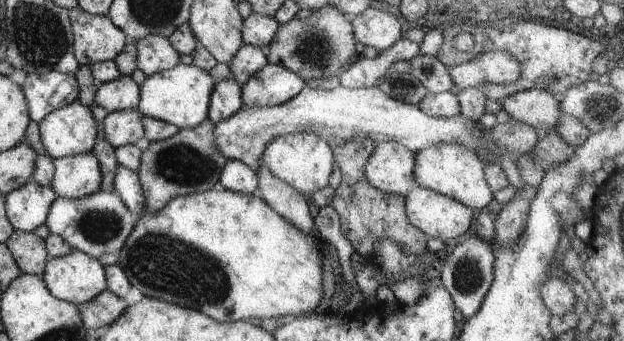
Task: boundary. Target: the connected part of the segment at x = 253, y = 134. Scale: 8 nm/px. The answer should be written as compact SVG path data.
M306 85L296 96L278 106L242 106L229 119L216 123L214 132L216 146L228 160L246 163L257 171L265 148L275 138L301 132L316 133L324 139L372 139L376 144L393 140L414 154L441 142L460 143L475 153L481 147L487 147L493 153L505 149L487 140L478 125L461 113L450 118L428 116L417 104L406 104L390 98L377 85L357 89L340 85L327 91Z

